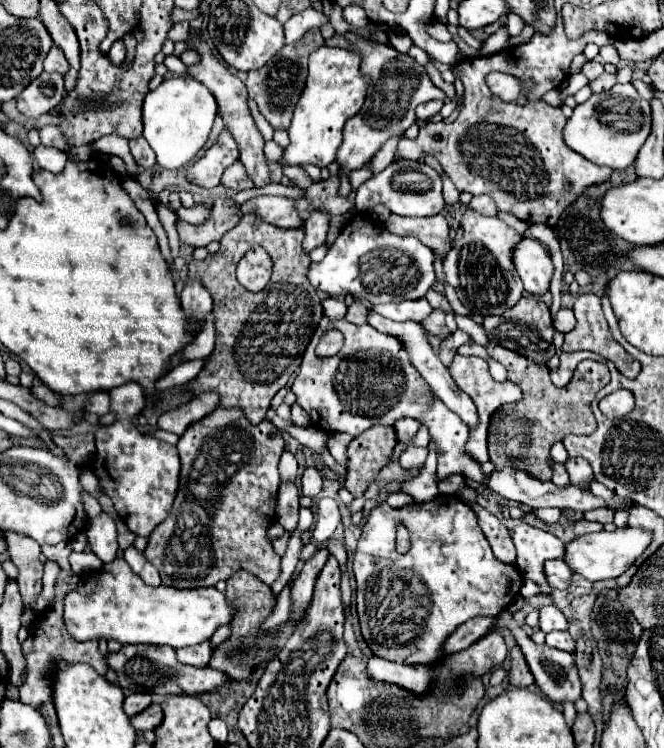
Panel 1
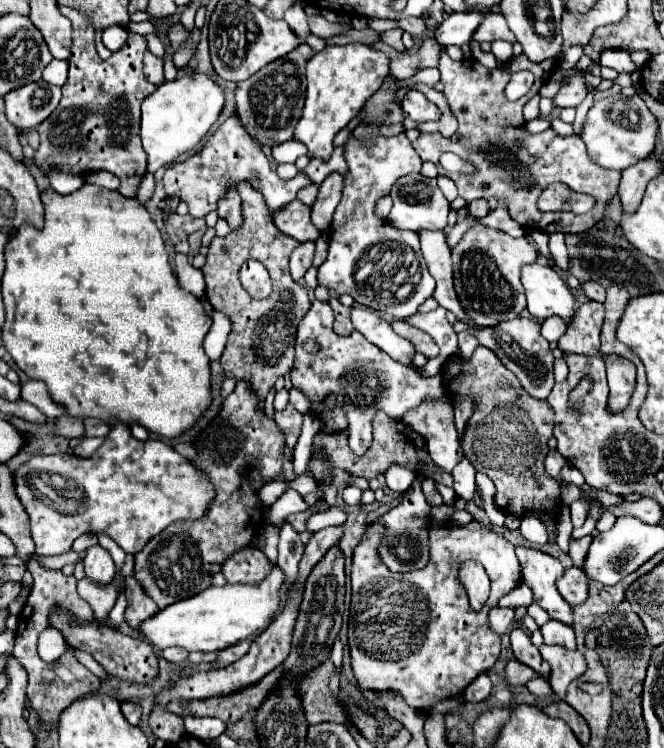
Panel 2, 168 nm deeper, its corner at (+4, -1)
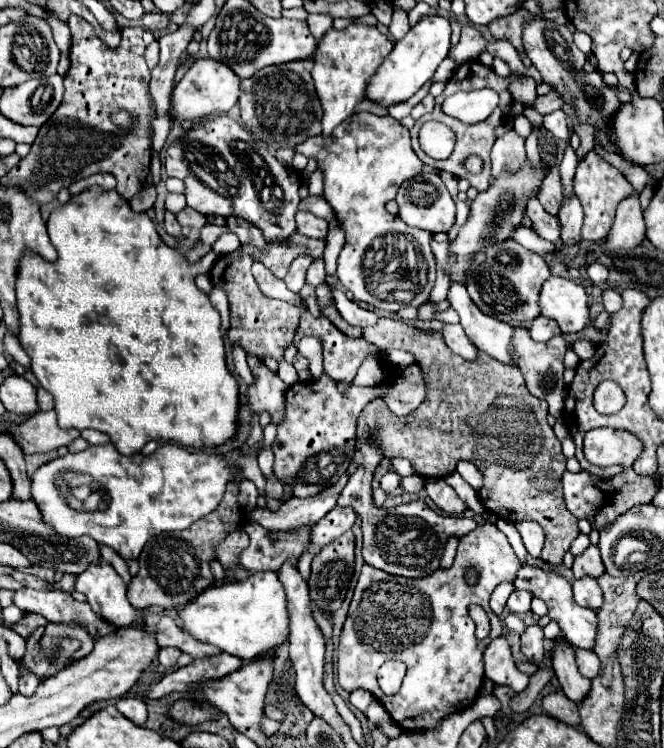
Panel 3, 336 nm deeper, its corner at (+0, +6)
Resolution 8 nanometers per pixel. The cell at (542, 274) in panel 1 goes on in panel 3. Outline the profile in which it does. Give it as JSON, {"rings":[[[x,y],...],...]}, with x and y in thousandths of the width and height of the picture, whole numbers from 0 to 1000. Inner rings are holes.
{"rings":[[[827,369],[812,396],[815,422],[839,428],[845,444],[875,444],[887,430],[884,393],[857,372]]]}

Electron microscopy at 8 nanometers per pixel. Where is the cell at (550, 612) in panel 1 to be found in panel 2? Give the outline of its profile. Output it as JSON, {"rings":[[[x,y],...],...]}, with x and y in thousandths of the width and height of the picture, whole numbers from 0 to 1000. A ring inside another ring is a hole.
{"rings":[[[830,828],[827,833],[821,833],[815,838],[815,846],[818,846],[824,862],[842,862],[842,865],[851,865],[851,868],[860,868],[860,870],[869,868],[863,838],[851,836],[851,833],[842,833],[842,830]]]}

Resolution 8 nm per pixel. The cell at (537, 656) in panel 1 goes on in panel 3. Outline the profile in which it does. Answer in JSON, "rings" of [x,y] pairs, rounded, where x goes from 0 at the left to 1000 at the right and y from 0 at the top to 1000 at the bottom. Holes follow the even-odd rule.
{"rings":[[[800,834],[785,848],[785,872],[794,877],[794,882],[815,885],[821,880],[818,866],[818,842],[809,834]]]}

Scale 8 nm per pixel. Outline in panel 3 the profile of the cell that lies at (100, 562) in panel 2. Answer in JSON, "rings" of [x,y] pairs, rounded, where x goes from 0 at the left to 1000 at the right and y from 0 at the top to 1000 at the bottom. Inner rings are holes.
{"rings":[[[155,746],[137,751],[131,765],[119,767],[113,789],[131,797],[131,805],[137,807],[137,813],[143,813],[143,818],[149,818],[149,824],[179,834],[179,840],[215,824],[212,816],[194,807],[188,794],[191,783],[185,781],[173,759]]]}

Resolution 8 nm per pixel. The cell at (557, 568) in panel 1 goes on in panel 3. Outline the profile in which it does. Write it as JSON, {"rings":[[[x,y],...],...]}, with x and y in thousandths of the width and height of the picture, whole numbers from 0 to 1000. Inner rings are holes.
{"rings":[[[878,770],[863,778],[863,799],[869,807],[890,813],[890,816],[899,816],[902,807],[908,807],[905,786],[902,786],[899,775],[890,770]]]}

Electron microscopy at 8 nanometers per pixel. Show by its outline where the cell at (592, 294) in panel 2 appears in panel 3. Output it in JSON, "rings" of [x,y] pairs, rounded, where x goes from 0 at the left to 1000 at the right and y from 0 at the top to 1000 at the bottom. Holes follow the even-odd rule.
{"rings":[[[911,385],[908,388],[908,406],[911,406],[911,414],[920,420],[920,417],[929,417],[935,412],[935,396],[932,390],[920,388],[920,385]]]}

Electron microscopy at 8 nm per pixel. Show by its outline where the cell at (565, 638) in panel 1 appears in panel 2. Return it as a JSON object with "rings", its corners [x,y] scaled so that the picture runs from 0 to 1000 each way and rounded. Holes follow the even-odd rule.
{"rings":[[[815,862],[815,878],[830,889],[830,921],[848,934],[863,908],[872,908],[884,897],[884,886],[872,870],[854,870],[851,865]]]}

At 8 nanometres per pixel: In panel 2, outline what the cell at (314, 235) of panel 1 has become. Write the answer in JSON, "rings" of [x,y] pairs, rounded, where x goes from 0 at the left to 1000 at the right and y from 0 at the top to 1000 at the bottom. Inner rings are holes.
{"rings":[[[462,322],[462,325],[453,325],[441,338],[438,338],[438,370],[444,376],[456,373],[459,362],[468,357],[468,349],[471,349],[471,336],[474,336],[474,325]]]}

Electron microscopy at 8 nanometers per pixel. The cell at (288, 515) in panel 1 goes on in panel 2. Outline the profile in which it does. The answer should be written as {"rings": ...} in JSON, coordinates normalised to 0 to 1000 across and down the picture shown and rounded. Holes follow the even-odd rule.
{"rings":[[[429,699],[423,707],[423,721],[420,721],[420,747],[417,747],[417,758],[429,766],[429,787],[435,790],[447,774],[450,774],[450,750],[456,742],[456,726],[450,721],[450,715],[444,713],[444,707]]]}

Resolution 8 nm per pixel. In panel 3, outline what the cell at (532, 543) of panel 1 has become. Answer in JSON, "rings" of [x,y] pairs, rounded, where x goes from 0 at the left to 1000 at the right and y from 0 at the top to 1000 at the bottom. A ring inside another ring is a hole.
{"rings":[[[794,754],[791,759],[782,762],[782,773],[776,773],[773,781],[776,781],[779,789],[794,789],[794,791],[800,791],[803,797],[815,799],[824,807],[827,826],[836,829],[845,837],[851,853],[866,866],[881,866],[881,869],[893,866],[896,840],[899,840],[899,824],[896,824],[893,816],[884,816],[884,813],[866,807],[863,797],[860,797],[860,781],[845,767],[839,767],[836,762],[818,759],[818,757],[800,757],[800,754]]]}

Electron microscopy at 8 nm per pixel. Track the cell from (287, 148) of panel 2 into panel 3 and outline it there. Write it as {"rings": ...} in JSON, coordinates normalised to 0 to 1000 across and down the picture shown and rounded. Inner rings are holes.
{"rings":[[[541,150],[529,158],[517,160],[492,187],[486,182],[468,182],[459,190],[447,193],[444,203],[459,206],[462,211],[471,209],[489,233],[489,254],[492,270],[502,275],[508,294],[520,305],[520,329],[508,348],[508,372],[532,393],[538,404],[562,406],[565,412],[598,417],[607,409],[634,409],[646,401],[646,390],[655,380],[655,345],[649,337],[649,310],[613,302],[598,289],[589,289],[580,281],[580,270],[595,265],[601,249],[625,233],[634,233],[640,219],[619,198],[616,174],[589,155],[565,155],[559,150]]]}

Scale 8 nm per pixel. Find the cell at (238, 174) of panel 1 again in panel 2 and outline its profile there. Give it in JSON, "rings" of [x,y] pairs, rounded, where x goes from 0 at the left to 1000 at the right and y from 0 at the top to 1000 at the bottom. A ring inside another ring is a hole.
{"rings":[[[345,250],[342,258],[336,261],[336,266],[330,269],[327,277],[327,287],[330,293],[339,293],[345,298],[345,303],[354,309],[366,301],[366,290],[363,290],[363,266],[354,250]]]}

